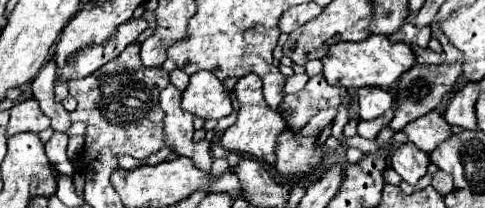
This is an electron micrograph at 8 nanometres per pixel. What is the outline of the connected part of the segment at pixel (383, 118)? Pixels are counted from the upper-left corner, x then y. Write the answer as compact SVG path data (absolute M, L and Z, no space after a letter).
M389 108L385 114L381 114L379 118L375 118L375 120L369 120L369 122L365 122L365 120L361 120L359 122L359 136L361 138L377 138L377 134L385 128L385 126L389 126L389 122L393 120L393 114L395 114L395 110L393 108Z

